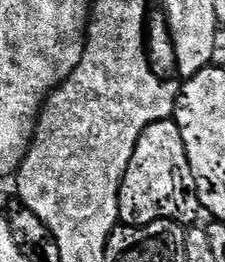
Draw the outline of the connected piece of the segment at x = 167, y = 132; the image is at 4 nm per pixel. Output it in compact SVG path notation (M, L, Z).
M175 120L150 124L146 132L142 132L134 148L134 156L130 156L130 164L120 185L120 222L125 226L145 226L154 224L158 220L192 224L199 219L196 218L199 214L202 214L200 197L196 191L194 172L190 168L186 144L182 140L182 132L178 124Z

